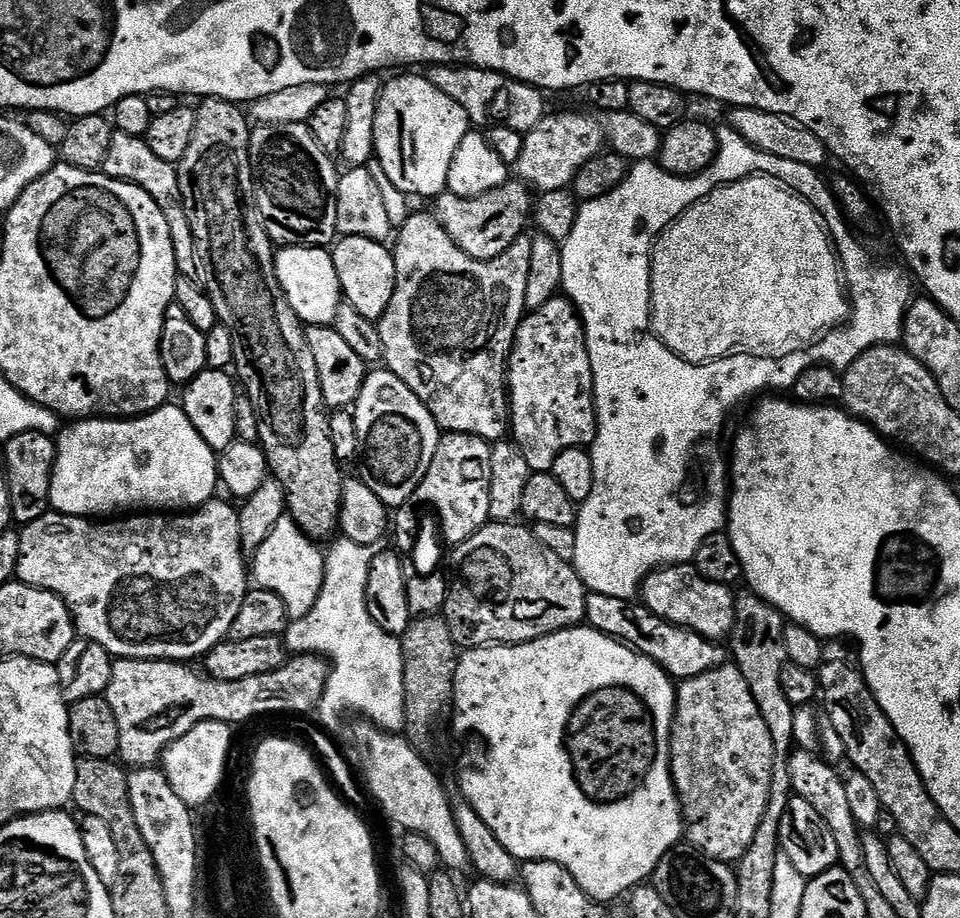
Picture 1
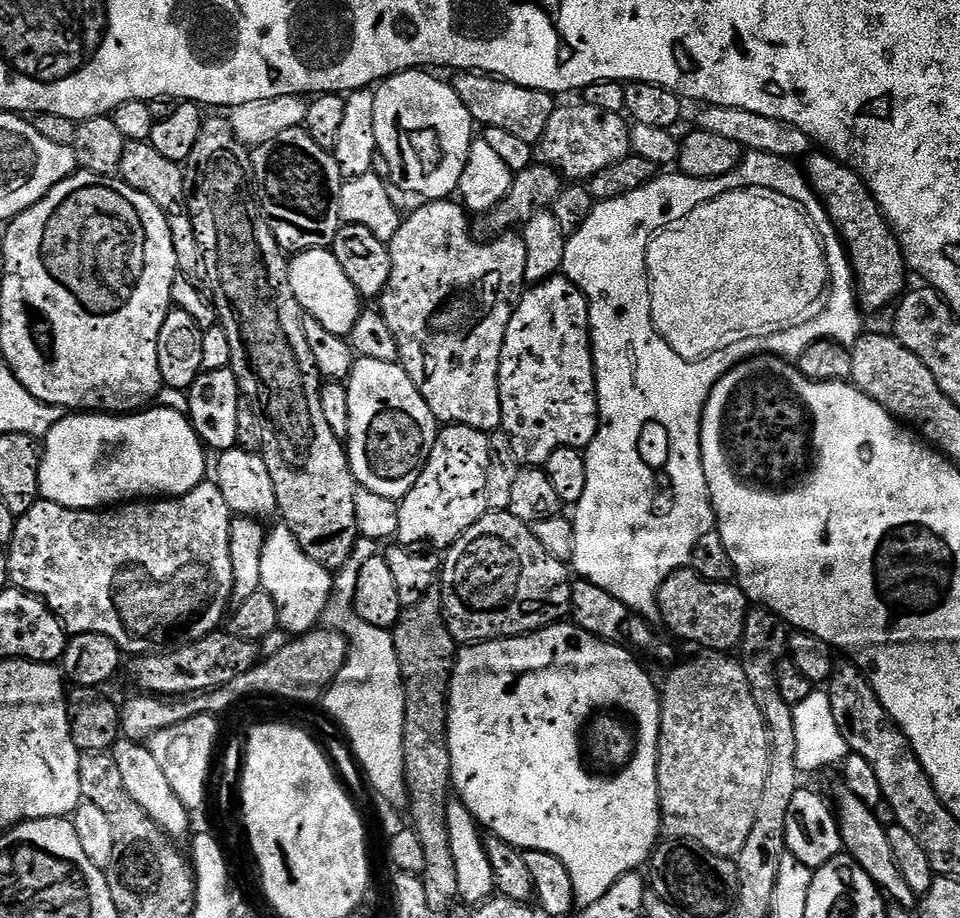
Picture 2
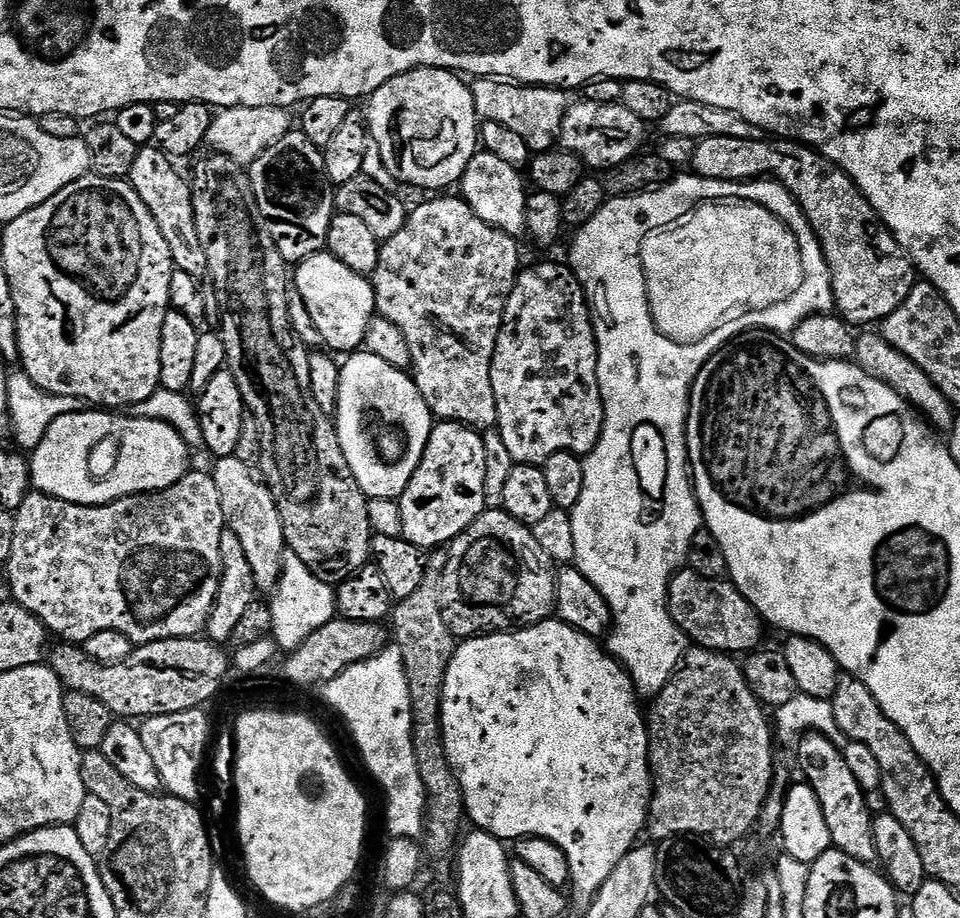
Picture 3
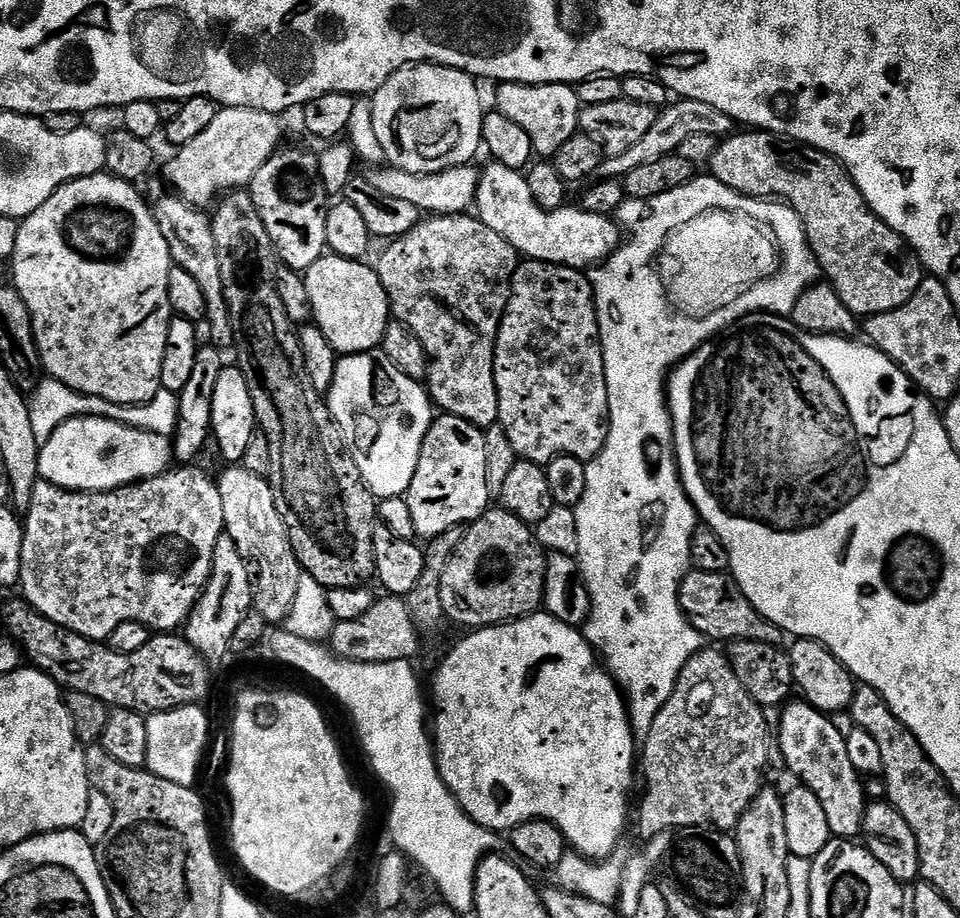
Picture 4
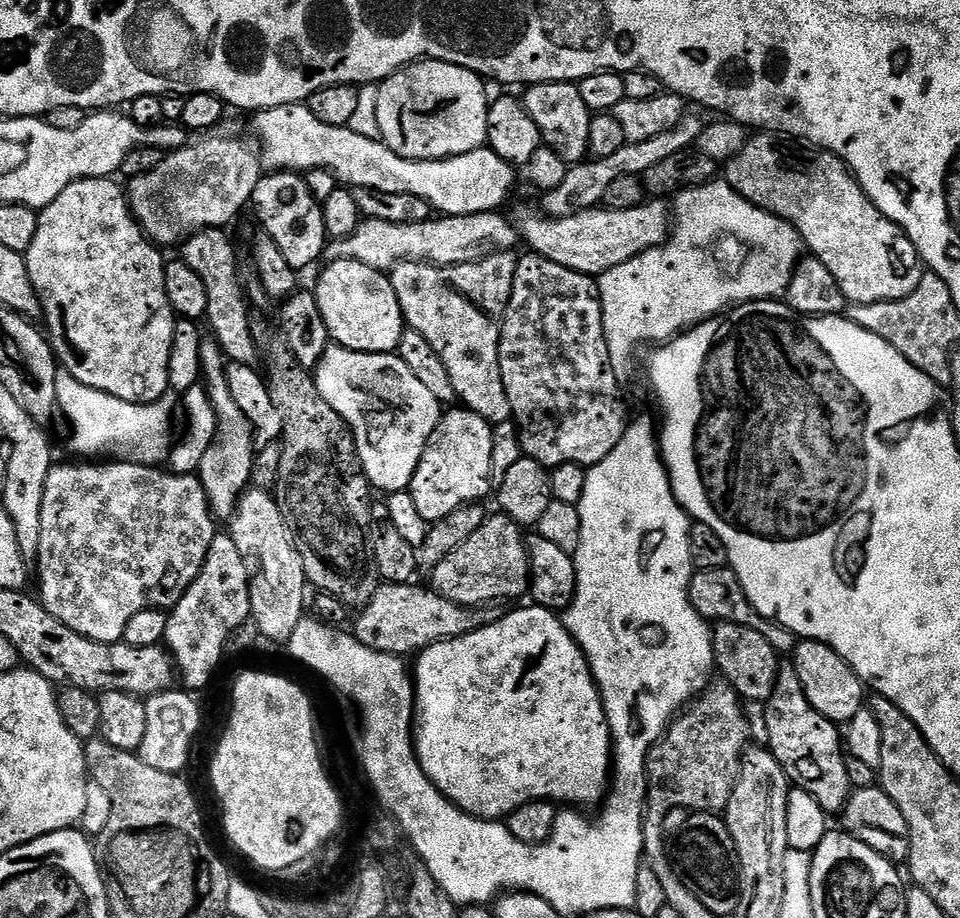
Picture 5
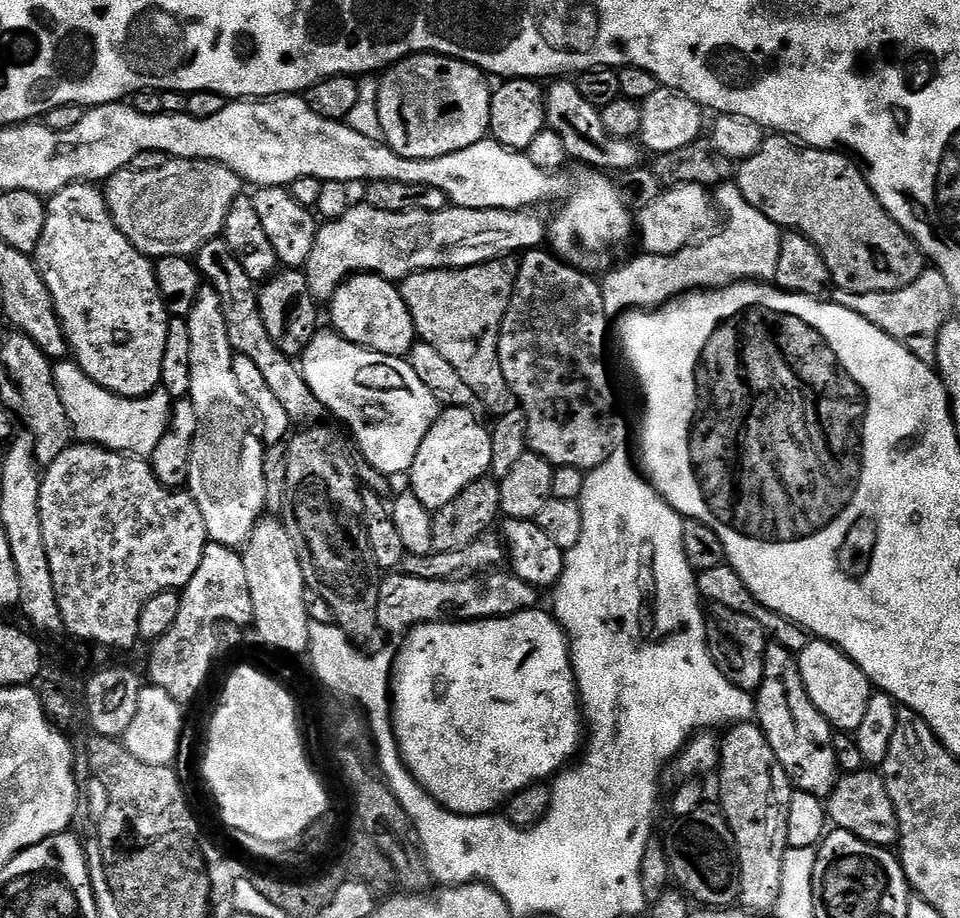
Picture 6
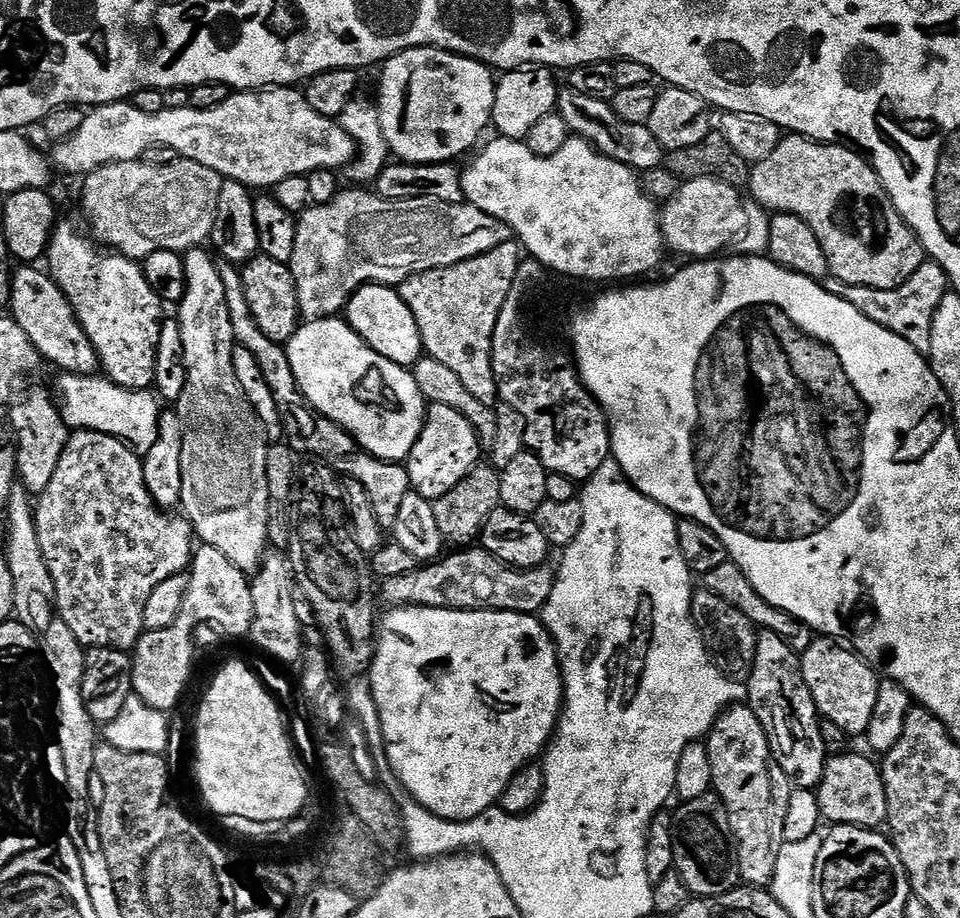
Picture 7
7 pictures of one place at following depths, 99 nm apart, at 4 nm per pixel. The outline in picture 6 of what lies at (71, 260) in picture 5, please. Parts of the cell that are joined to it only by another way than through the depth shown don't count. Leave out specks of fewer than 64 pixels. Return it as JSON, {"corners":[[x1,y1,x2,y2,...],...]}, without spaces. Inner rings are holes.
{"corners":[[81,182,71,184,61,190,53,192,47,201,48,213,46,214,46,227,42,229,42,239,34,253,36,269,42,276,42,282,46,284,46,290,50,290,50,298,54,302,54,310,60,319,60,325,64,331,64,339,68,341,71,359,79,366,86,375,98,386,110,390,119,396,148,396,161,387,160,375,162,374,162,354,166,354,166,330,170,319,164,309,164,303,160,297,160,291,156,285,156,270,153,261,143,256,132,243,118,230,114,218,108,212,108,203,104,200,104,193,95,183]]}

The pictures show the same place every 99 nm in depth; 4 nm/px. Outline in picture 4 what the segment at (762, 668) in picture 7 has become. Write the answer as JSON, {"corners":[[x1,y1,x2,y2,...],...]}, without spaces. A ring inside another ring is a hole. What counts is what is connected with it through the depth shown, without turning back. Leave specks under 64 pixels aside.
{"corners":[[800,698,785,703,780,714,780,752,784,755,785,766,800,779,797,781,803,787,812,791,818,802,822,802,833,837,859,837,864,827,866,793,864,780,850,763,850,754,846,754,845,733,836,729,832,721,835,719]]}

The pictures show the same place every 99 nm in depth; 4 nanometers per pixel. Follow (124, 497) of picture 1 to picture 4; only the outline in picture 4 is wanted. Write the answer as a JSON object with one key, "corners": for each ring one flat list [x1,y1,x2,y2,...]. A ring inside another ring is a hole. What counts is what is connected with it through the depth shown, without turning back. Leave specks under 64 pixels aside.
{"corners":[[76,416,73,420,62,422,62,426,50,434,48,441,40,445,40,479,71,492,109,492,115,488,125,488,128,484,161,476,173,464,174,453,169,437,101,416]]}

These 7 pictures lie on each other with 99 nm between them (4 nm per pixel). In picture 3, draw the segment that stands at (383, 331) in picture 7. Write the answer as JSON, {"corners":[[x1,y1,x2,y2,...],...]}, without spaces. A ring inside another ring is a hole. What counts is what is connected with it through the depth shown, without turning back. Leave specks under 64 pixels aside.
{"corners":[[325,250,295,265,294,290,302,294,302,302,306,302,318,334,322,334,324,344,333,353,351,354,363,345,372,317,377,315,375,290,369,277,350,270,350,266,338,262,338,258]]}

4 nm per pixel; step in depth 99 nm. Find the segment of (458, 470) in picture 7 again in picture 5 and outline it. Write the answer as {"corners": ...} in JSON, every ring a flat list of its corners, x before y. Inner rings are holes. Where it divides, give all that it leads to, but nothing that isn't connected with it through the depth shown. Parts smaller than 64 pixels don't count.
{"corners":[[456,406,453,412,448,412,428,433,428,439,424,441,424,453,416,467,416,473,412,475,410,491,414,500,414,506,418,508,418,514,429,522,435,522,446,518,454,510,458,510,463,504,475,504,483,501,484,495,491,493,494,488,492,474,492,434,494,428,489,421,483,420,477,412,469,412,463,407]]}

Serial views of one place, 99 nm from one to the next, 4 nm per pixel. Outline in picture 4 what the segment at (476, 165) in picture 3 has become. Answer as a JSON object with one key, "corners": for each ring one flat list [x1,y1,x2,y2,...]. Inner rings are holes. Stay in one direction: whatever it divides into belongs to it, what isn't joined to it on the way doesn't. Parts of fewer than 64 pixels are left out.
{"corners":[[495,162,483,165,478,190,476,191,476,203,474,212,480,221,494,230,499,237,504,238,514,246,521,257,529,260,541,260,551,264,565,264,567,268,591,269,599,266,620,247,622,243,622,229,612,216,602,214,590,214,579,206,565,206,554,212,547,212,538,202,534,202,534,194,530,194,528,177,523,171,502,166]]}

